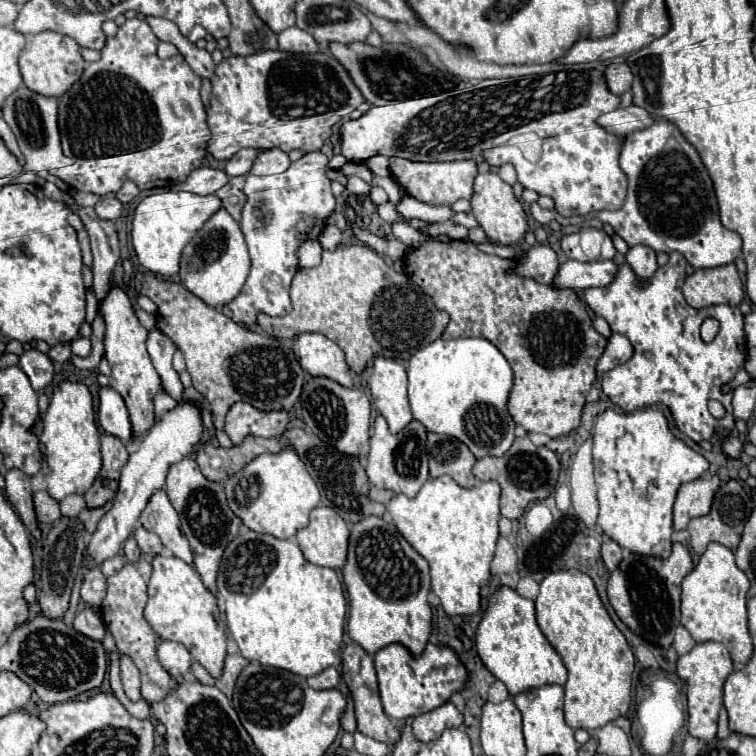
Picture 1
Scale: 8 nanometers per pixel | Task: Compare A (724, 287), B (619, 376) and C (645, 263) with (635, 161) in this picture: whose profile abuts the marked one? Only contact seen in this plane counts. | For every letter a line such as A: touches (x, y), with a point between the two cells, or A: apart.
A: touches (724, 264)
B: touches (681, 254)
C: touches (645, 246)

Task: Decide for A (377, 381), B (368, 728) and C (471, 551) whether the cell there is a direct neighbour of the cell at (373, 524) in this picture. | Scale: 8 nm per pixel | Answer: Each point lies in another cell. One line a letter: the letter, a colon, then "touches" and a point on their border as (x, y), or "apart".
A: apart
B: touches (361, 647)
C: touches (419, 554)

